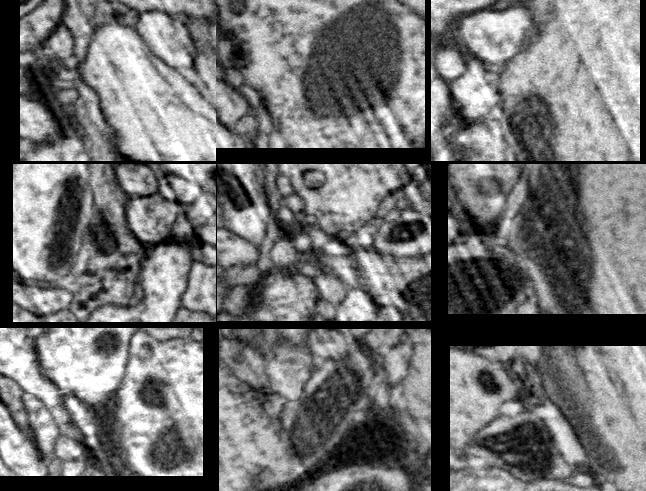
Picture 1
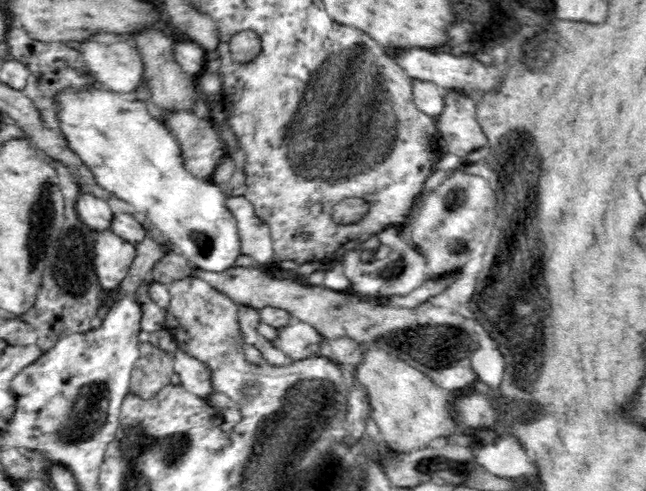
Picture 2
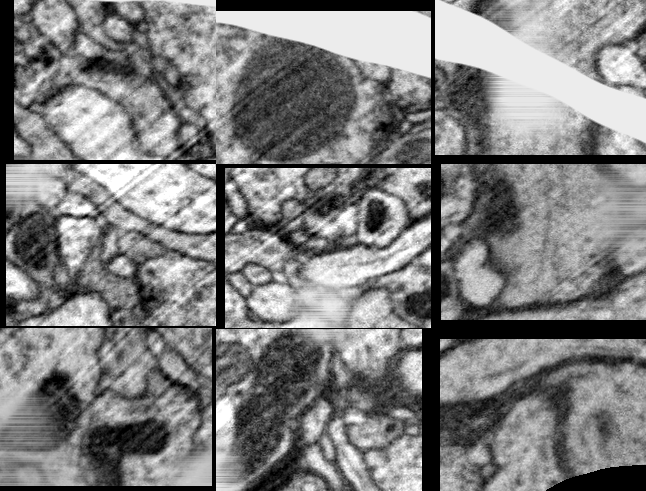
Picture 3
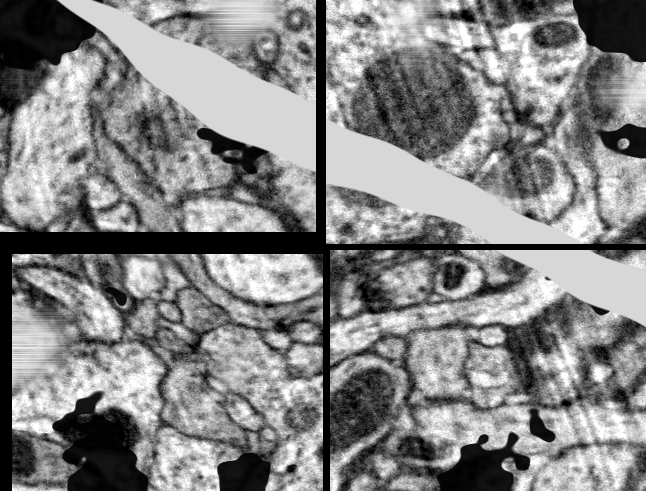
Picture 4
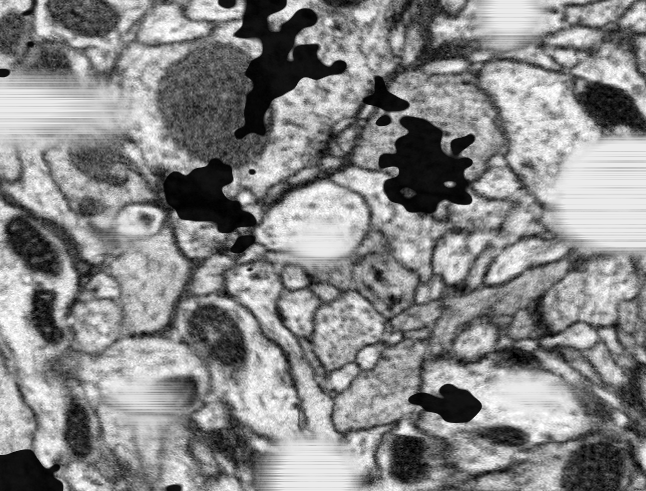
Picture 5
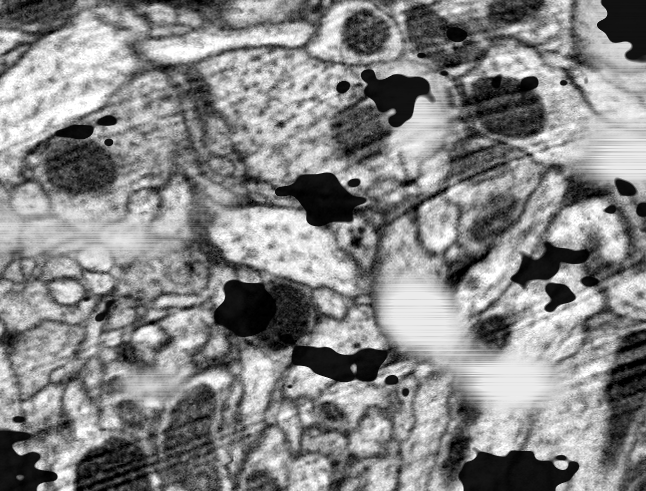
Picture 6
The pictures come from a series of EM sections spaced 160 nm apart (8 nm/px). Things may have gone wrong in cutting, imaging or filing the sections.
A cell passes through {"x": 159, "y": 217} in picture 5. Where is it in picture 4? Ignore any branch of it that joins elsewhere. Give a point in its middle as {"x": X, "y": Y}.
{"x": 455, "y": 278}

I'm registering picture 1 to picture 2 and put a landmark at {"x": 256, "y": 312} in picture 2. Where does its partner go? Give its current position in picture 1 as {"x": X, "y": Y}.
{"x": 302, "y": 271}

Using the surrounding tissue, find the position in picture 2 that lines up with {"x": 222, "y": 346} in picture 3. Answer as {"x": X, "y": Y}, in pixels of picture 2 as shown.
{"x": 250, "y": 372}

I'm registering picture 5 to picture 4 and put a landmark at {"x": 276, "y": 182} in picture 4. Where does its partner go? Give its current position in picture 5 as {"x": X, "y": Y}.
{"x": 314, "y": 165}

